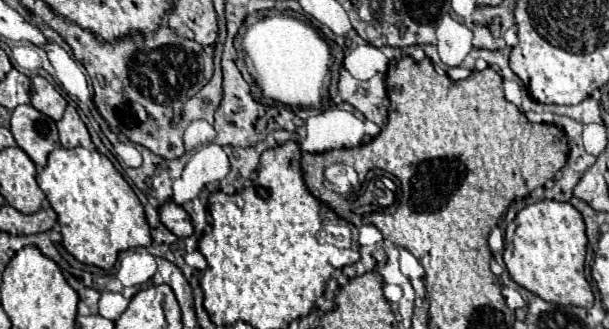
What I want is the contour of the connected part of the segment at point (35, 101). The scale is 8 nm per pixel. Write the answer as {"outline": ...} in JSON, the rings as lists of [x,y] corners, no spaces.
{"outline":[[[42,76],[32,78],[32,106],[42,114],[50,116],[52,120],[60,120],[66,110],[66,100],[60,92]]]}

